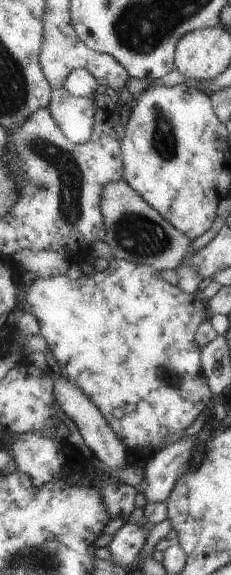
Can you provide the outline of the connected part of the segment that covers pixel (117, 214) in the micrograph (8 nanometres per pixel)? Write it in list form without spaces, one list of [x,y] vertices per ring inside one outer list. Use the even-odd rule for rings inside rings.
[[[126,180],[113,181],[103,189],[102,213],[107,227],[104,242],[111,248],[114,259],[133,261],[158,271],[175,270],[191,249],[193,240],[167,221]]]

